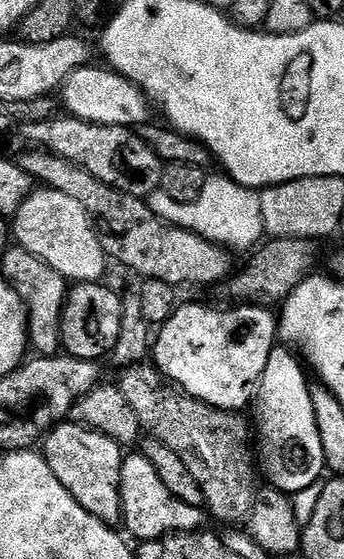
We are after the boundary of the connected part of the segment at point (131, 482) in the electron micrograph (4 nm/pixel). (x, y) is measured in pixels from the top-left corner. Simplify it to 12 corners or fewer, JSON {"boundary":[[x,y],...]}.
{"boundary":[[140,451],[123,456],[121,524],[138,543],[197,533],[205,508],[176,499]]}

